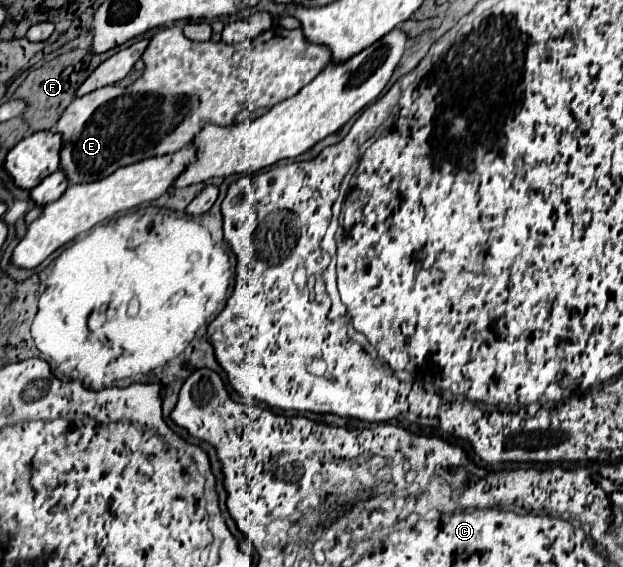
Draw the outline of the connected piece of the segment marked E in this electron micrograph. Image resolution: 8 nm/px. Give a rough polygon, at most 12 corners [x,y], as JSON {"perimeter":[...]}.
{"perimeter":[[161,27],[133,85],[55,131],[75,185],[293,97],[331,51],[301,27]]}

